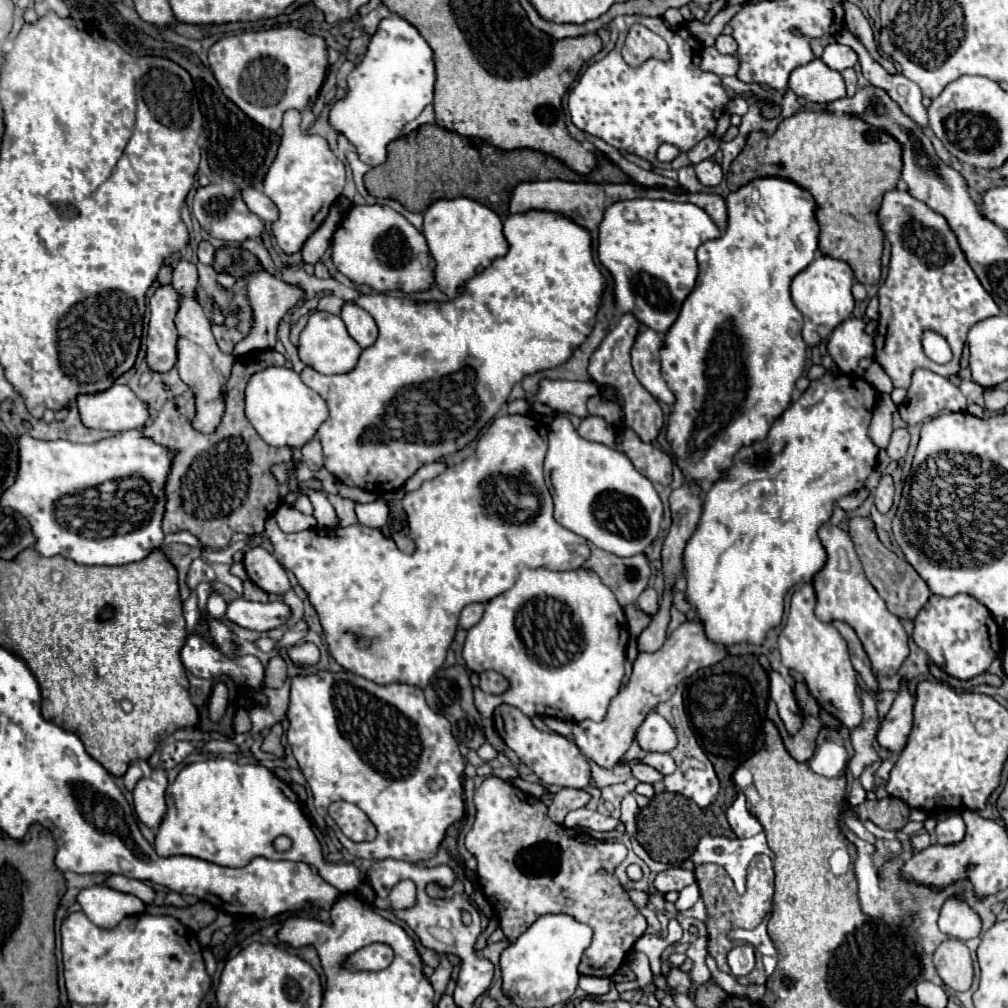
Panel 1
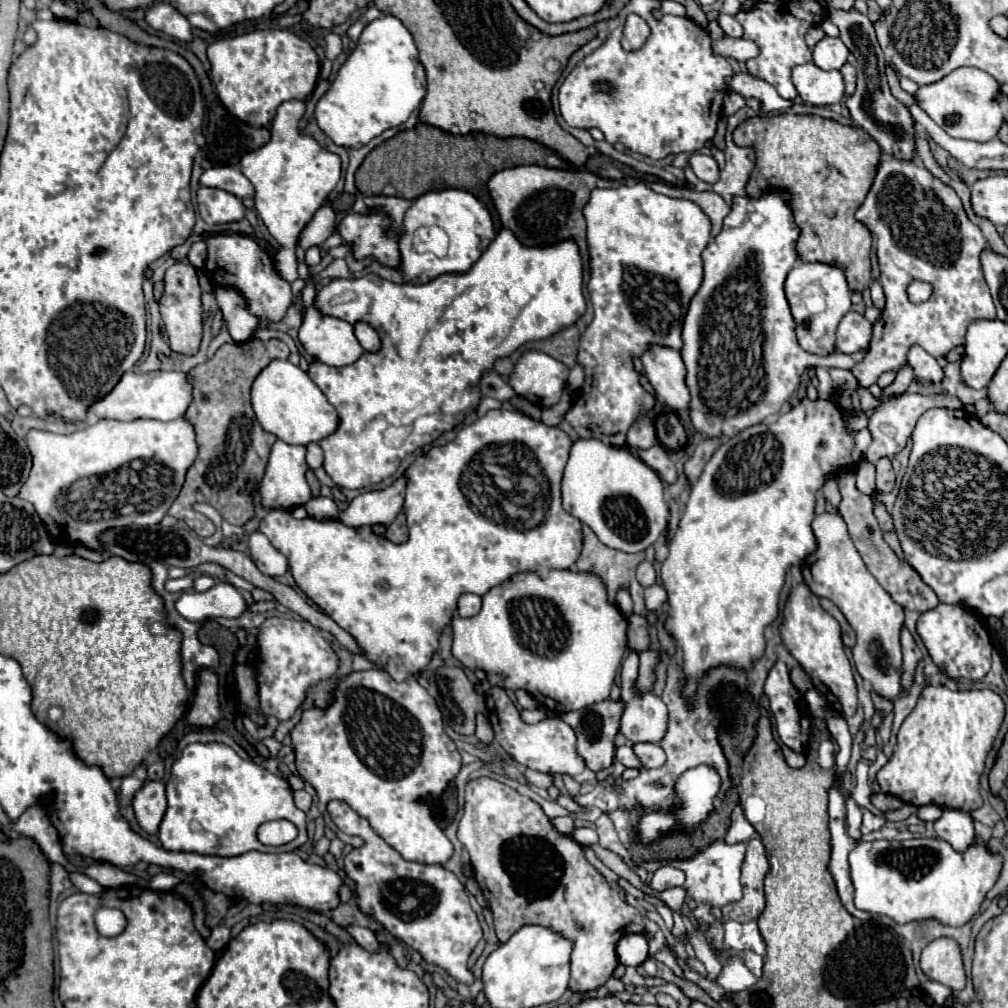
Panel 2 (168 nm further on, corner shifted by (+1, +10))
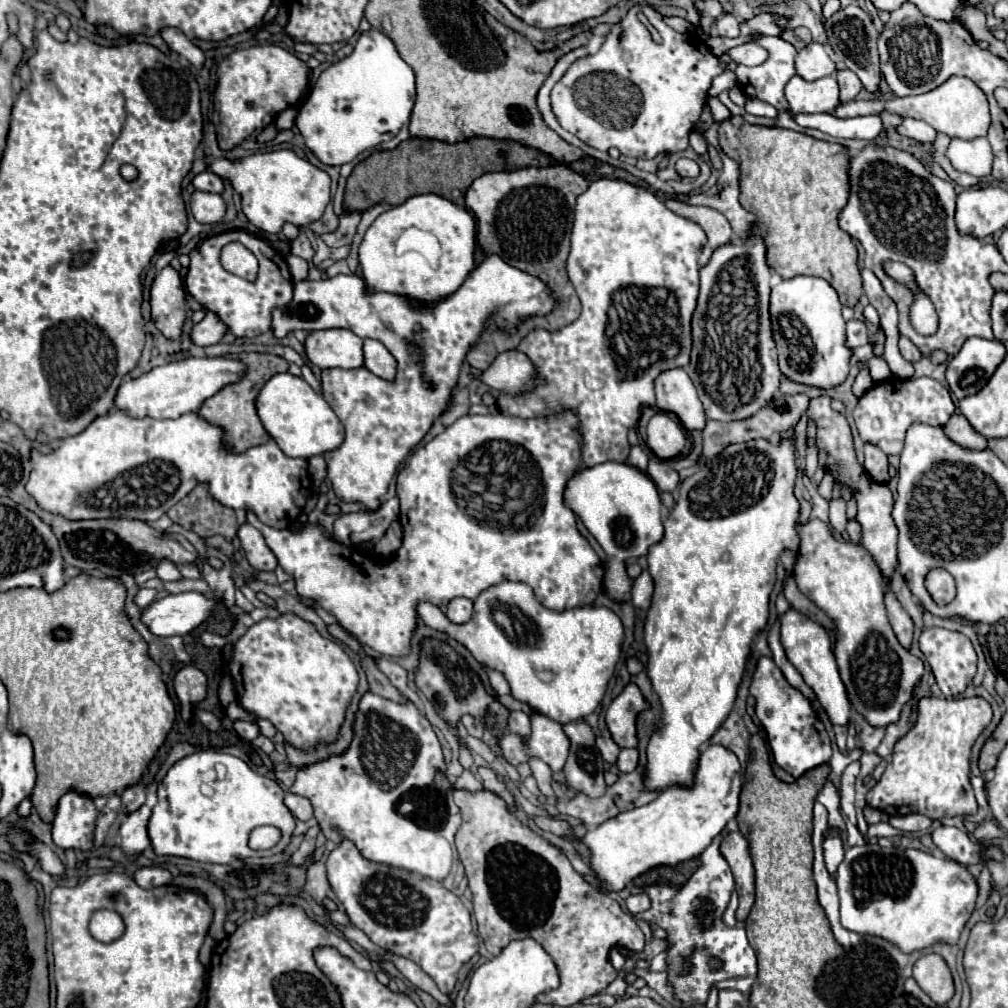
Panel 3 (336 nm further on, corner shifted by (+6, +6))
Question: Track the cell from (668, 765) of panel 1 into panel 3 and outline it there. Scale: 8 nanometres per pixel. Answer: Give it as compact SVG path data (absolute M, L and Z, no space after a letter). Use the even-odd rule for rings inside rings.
M621 749L621 755L617 759L617 767L623 773L631 773L635 771L639 765L639 751L637 749Z

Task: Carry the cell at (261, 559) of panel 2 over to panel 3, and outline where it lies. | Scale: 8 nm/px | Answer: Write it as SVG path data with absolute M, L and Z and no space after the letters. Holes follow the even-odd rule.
M243 523L237 531L237 537L241 541L241 547L245 551L245 557L249 561L249 565L255 571L275 571L277 557L273 555L273 551L267 547L263 535L249 523Z

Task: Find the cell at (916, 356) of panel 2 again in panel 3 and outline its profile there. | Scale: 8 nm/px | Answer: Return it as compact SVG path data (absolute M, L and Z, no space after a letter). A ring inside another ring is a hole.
M901 337L899 339L899 351L901 351L901 355L909 361L909 363L917 363L917 361L921 361L921 351L907 339L907 337Z

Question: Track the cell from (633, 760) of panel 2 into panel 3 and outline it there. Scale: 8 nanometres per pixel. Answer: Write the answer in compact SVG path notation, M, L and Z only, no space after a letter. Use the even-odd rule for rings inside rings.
M597 737L597 747L607 763L611 763L611 765L617 763L617 755L621 749L617 747L617 743L611 737Z

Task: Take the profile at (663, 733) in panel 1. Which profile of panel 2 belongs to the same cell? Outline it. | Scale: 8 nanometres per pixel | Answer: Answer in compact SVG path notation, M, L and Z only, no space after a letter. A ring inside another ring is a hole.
M632 651L626 657L626 661L622 663L622 683L620 683L622 691L620 691L620 701L624 703L624 711L622 711L622 719L620 719L620 733L628 741L632 741L632 743L640 743L640 741L658 743L662 739L662 735L666 733L666 723L668 723L666 705L652 691L638 693L636 691L636 679L638 679L638 653Z

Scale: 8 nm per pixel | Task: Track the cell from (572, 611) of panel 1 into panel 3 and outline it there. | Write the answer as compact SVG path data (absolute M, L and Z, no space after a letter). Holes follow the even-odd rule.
M503 581L485 589L475 599L475 611L469 623L449 623L443 611L431 603L419 603L417 613L425 625L445 631L451 639L465 645L479 665L503 673L515 699L531 705L535 711L561 725L587 717L597 709L615 671L623 643L623 625L611 609L583 605L553 611L537 599L529 585L513 581ZM505 627L537 629L507 633ZM539 671L551 671L553 679L543 681Z

